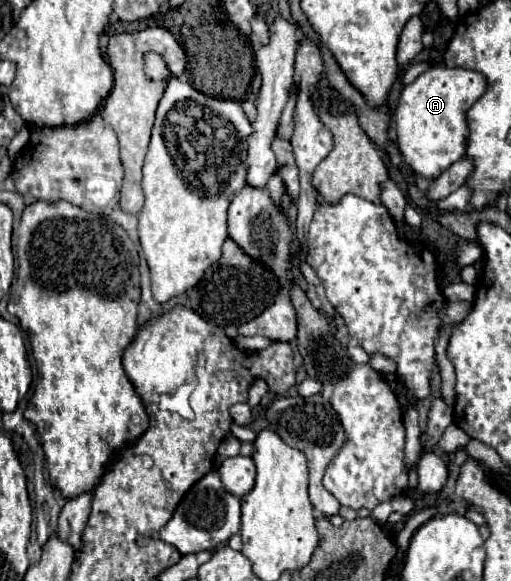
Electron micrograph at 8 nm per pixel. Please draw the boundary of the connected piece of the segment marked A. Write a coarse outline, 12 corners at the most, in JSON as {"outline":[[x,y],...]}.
{"outline":[[432,67],[402,89],[396,143],[416,175],[464,157],[484,75]]}

